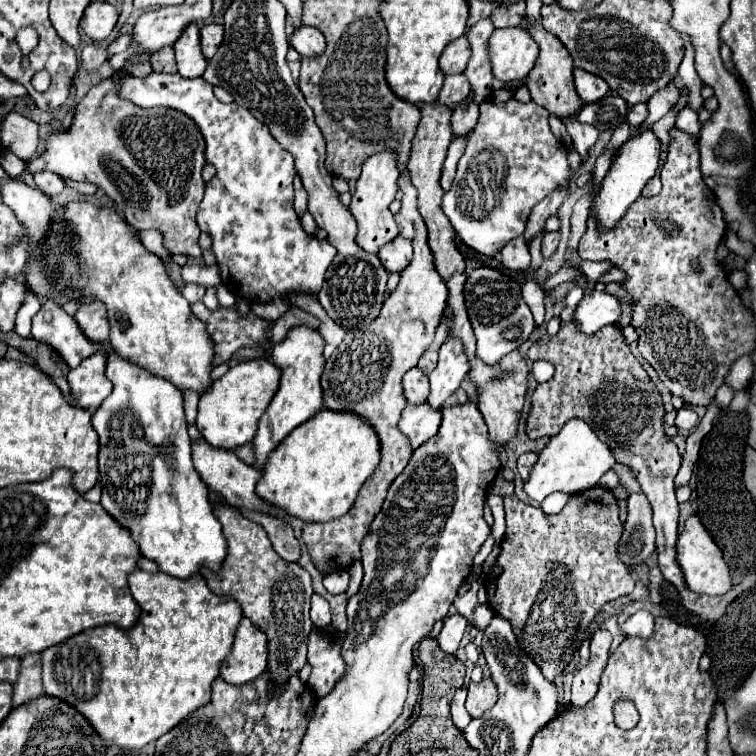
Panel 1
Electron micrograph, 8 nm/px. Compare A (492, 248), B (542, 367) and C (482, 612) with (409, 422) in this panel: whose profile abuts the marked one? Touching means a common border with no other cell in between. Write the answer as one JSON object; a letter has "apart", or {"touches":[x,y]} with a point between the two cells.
{"A":"apart","B":"apart","C":"apart"}

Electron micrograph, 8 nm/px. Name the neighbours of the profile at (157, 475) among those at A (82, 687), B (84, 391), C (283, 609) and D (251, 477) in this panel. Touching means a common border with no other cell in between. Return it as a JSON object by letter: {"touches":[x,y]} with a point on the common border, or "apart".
{"A":{"touches":[177,577]},"B":{"touches":[107,378]},"C":{"touches":[226,546]},"D":{"touches":[195,468]}}

